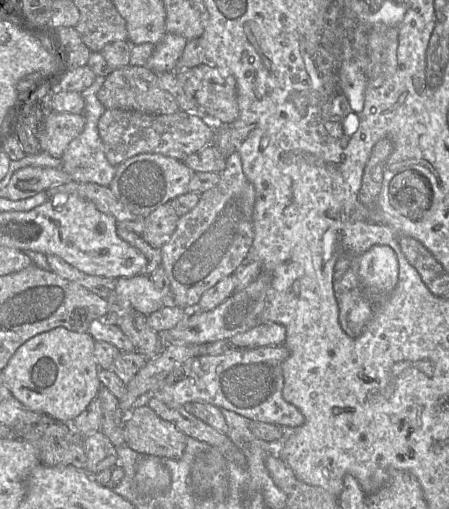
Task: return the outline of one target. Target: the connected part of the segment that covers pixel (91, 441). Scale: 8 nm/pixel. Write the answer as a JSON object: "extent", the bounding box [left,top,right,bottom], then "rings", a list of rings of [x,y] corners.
{"extent":[84,431,117,476],"rings":[[[101,431],[84,437],[85,452],[87,455],[86,472],[95,476],[104,469],[113,468],[117,464],[116,447]]]}

